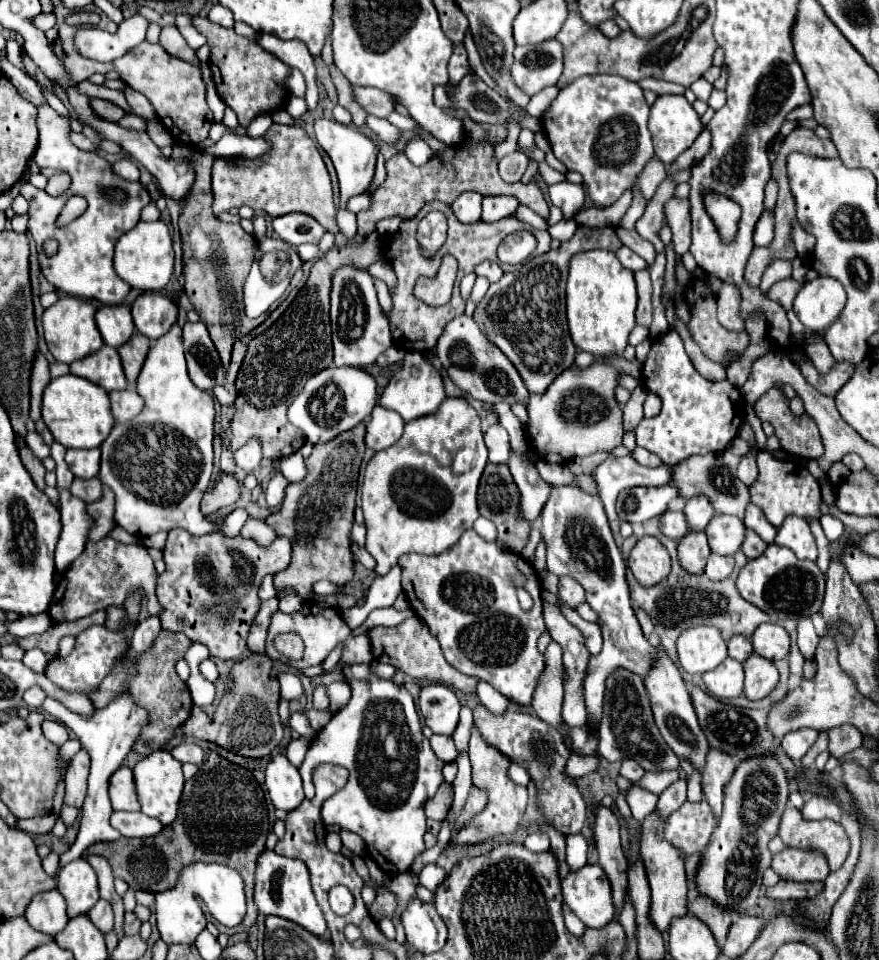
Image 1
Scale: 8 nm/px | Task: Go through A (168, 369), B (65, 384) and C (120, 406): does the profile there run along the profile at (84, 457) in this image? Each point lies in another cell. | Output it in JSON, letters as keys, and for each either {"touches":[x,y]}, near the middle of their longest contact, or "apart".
{"A":{"touches":[99,462]},"B":{"touches":[84,447]},"C":"apart"}

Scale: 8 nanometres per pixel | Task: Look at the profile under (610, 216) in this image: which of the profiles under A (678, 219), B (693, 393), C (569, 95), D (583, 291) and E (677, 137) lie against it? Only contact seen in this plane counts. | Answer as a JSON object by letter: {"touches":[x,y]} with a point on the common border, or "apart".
{"A":"apart","B":"apart","C":{"touches":[614,202]},"D":"apart","E":"apart"}

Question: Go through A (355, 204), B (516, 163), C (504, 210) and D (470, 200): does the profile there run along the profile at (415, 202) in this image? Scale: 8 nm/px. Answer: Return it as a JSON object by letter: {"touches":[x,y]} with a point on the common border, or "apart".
{"A":{"touches":[369,205]},"B":{"touches":[502,178]},"C":{"touches":[505,194]},"D":{"touches":[467,191]}}

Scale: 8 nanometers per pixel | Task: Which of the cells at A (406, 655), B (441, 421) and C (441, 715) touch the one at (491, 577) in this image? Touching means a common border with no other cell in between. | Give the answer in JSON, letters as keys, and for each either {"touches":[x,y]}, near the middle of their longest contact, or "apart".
{"A":{"touches":[442,650]},"B":{"touches":[433,554]},"C":"apart"}

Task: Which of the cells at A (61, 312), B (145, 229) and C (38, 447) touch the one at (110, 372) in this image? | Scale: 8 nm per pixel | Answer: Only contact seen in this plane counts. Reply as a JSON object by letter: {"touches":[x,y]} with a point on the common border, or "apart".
{"A":{"touches":[87,355]},"B":"apart","C":"apart"}

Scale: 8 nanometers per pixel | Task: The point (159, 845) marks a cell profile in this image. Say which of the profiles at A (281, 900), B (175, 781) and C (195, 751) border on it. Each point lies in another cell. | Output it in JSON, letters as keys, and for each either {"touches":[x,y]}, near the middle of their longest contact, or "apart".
{"A":{"touches":[253,881]},"B":{"touches":[178,804]},"C":{"touches":[203,759]}}

